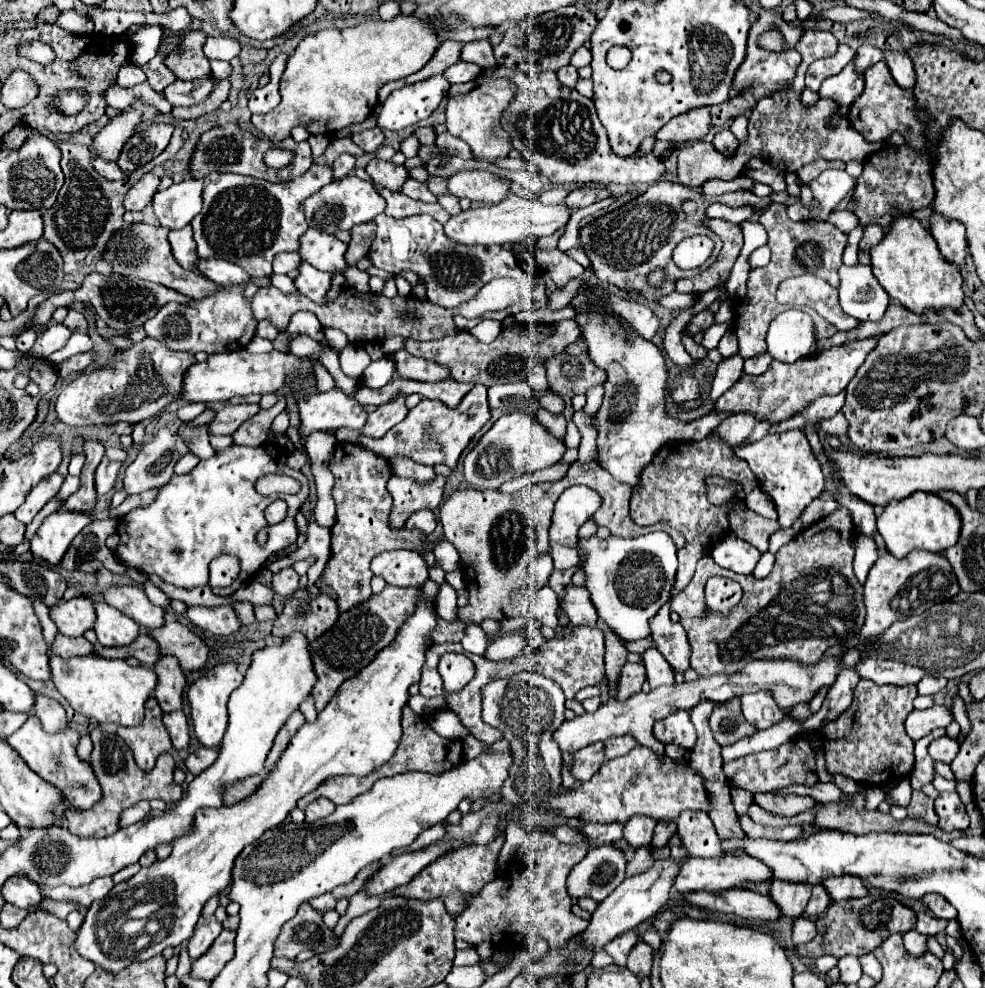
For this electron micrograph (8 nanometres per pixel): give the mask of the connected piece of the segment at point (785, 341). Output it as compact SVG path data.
M788 309L780 313L768 329L768 353L784 363L794 363L816 349L814 323L808 313Z

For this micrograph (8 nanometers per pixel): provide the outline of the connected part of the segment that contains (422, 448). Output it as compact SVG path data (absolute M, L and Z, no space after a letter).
M474 385L474 389L462 397L458 407L448 407L432 399L422 399L414 409L410 409L410 413L402 423L398 423L396 427L392 427L392 431L388 431L388 435L380 439L362 435L358 443L386 459L404 455L423 465L444 464L453 470L457 466L462 451L468 447L472 437L488 423L488 419L490 419L490 407L486 397L486 387Z

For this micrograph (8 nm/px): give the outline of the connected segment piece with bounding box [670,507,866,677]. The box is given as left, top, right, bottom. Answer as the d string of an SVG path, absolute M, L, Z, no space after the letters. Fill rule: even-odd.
M846 507L836 509L786 543L774 555L774 569L764 579L736 575L716 565L710 555L702 557L692 581L670 603L670 609L680 615L680 623L688 633L692 645L692 669L700 677L708 677L742 671L752 659L800 659L802 663L816 663L830 645L854 641L864 623L866 611L862 585L852 569L856 553L854 531L856 527L850 511ZM712 575L730 577L744 589L742 601L728 617L704 611L702 589Z

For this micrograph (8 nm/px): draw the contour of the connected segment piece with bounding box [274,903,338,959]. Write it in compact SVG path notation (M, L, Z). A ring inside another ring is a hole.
M302 903L296 917L284 923L280 939L276 941L274 955L294 959L306 949L320 955L334 947L338 947L338 937L334 935L334 931L324 927L320 913L316 913L308 903Z

